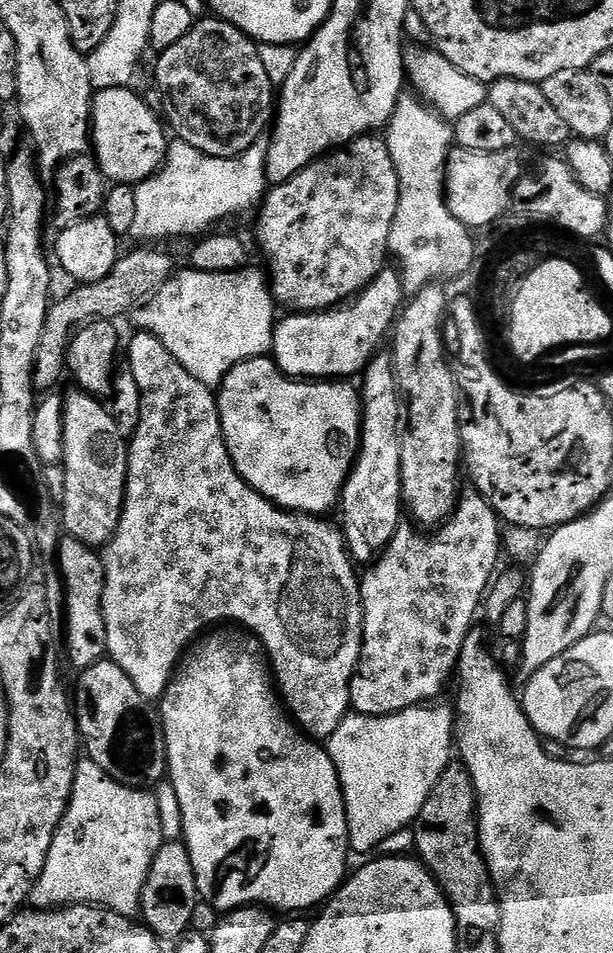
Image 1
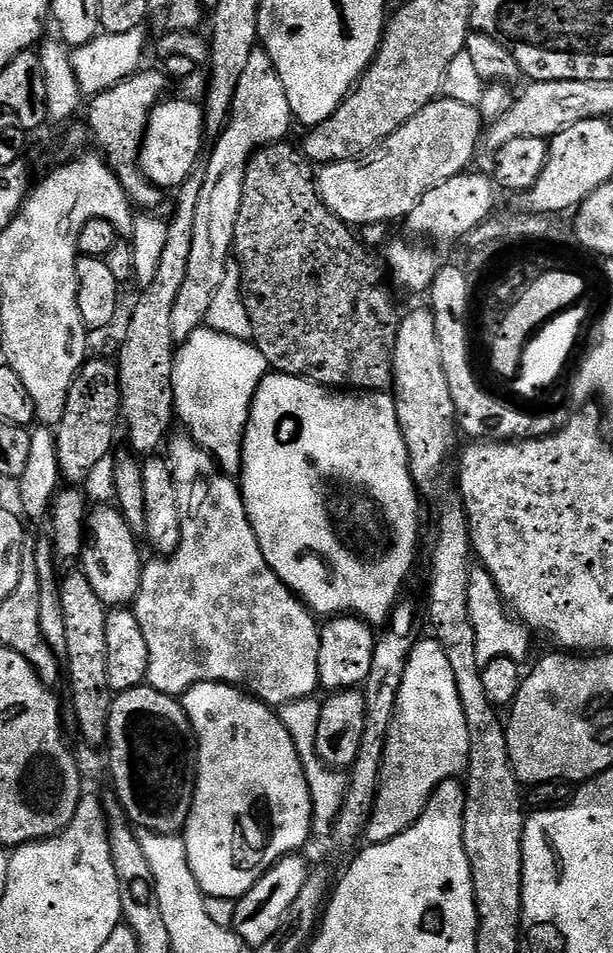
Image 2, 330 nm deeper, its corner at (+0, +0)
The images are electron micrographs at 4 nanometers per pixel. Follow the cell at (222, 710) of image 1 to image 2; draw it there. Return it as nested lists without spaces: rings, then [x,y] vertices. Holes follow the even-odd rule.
[[[202,682],[196,684],[184,693],[182,697],[184,713],[192,721],[192,729],[196,731],[196,742],[198,745],[198,763],[196,765],[196,793],[192,803],[192,813],[188,819],[188,824],[184,827],[183,837],[186,842],[186,854],[189,858],[190,870],[194,870],[194,878],[198,878],[200,889],[205,896],[214,898],[230,898],[239,900],[245,896],[253,886],[276,864],[283,856],[290,856],[301,851],[307,840],[312,836],[312,799],[310,790],[306,782],[304,767],[300,761],[298,750],[286,730],[286,726],[280,721],[279,715],[269,705],[262,700],[257,700],[255,696],[249,694],[245,689],[234,684],[219,684],[218,682]]]

